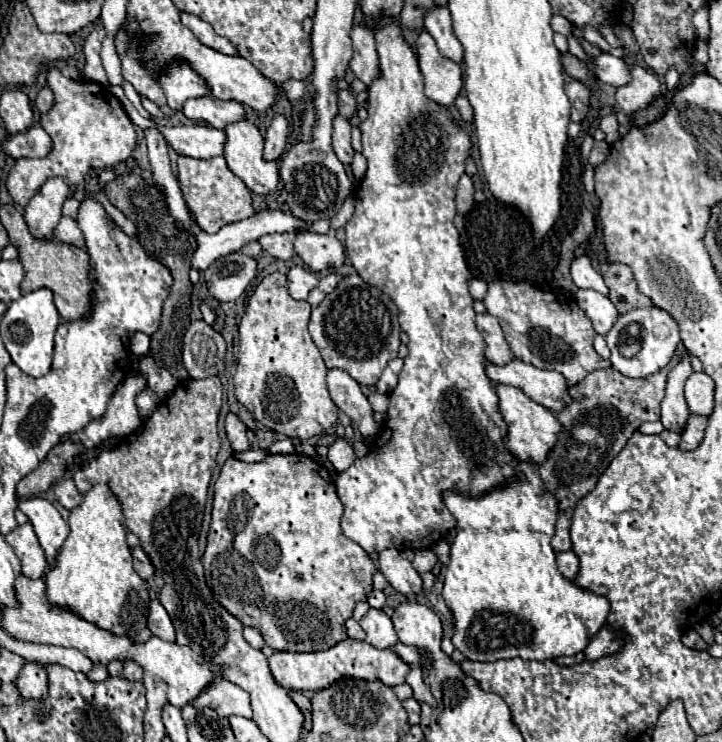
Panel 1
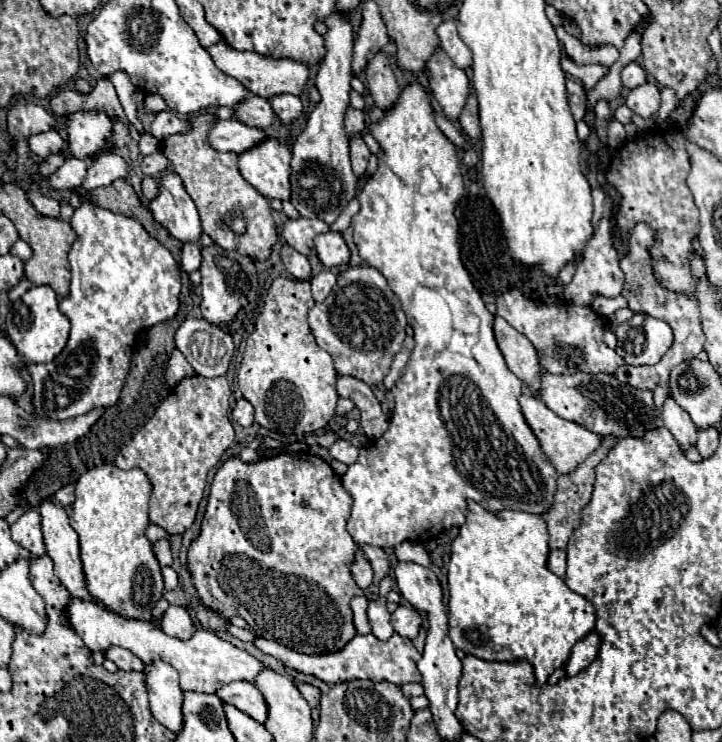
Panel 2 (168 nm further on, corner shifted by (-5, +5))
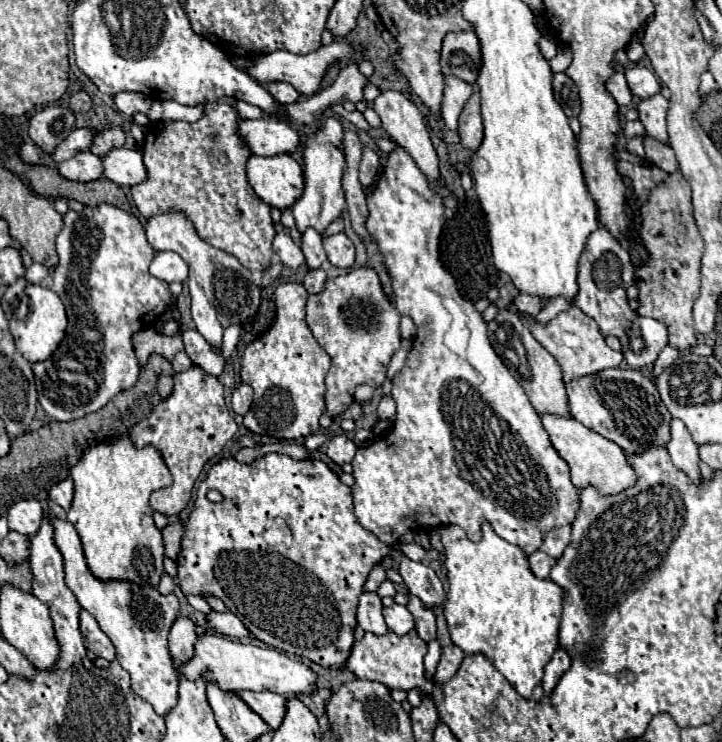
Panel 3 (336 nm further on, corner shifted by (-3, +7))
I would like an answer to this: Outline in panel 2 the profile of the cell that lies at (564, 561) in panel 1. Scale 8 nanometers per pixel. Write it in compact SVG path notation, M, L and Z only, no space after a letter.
M555 549L549 553L549 569L557 575L557 577L565 577L565 569L567 569L567 553L561 549Z

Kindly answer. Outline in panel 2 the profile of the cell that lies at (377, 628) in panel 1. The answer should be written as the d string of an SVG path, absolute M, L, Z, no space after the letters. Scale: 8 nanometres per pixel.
M379 597L377 601L371 601L369 603L369 609L367 609L367 615L369 615L369 623L371 623L371 629L373 629L373 635L381 641L387 641L395 631L391 627L391 615L385 607L385 599Z

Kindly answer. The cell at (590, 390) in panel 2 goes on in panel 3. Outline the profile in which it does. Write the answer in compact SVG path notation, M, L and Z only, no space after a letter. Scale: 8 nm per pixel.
M605 369L595 375L579 377L567 383L567 395L573 419L581 421L587 429L615 441L629 455L639 455L649 447L665 447L671 439L669 423L673 417L661 401L655 383L639 369Z

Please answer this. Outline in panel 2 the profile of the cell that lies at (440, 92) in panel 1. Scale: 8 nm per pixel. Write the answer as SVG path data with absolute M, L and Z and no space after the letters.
M439 47L427 61L427 79L433 97L443 107L443 113L449 119L457 119L469 95L469 79L465 71L455 67L455 63Z

